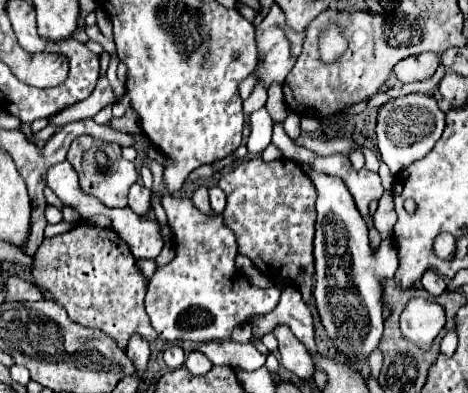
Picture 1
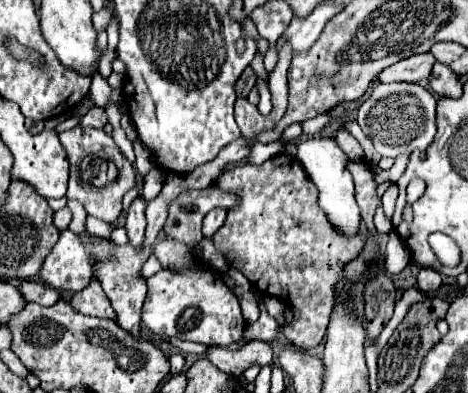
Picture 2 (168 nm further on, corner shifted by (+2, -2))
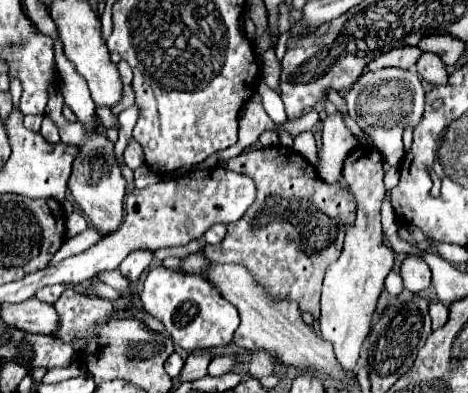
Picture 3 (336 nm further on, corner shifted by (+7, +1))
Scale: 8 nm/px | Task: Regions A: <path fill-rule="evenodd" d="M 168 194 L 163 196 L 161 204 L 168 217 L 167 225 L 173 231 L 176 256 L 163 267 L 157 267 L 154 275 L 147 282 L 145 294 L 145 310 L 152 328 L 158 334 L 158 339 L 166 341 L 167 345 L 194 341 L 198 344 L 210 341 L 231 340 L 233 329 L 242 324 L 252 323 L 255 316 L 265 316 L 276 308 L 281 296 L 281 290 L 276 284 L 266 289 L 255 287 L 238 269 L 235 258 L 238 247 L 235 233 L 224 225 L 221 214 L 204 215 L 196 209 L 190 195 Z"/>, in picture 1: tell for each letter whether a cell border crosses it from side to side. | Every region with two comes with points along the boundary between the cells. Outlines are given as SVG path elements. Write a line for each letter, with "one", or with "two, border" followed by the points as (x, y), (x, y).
A: one

